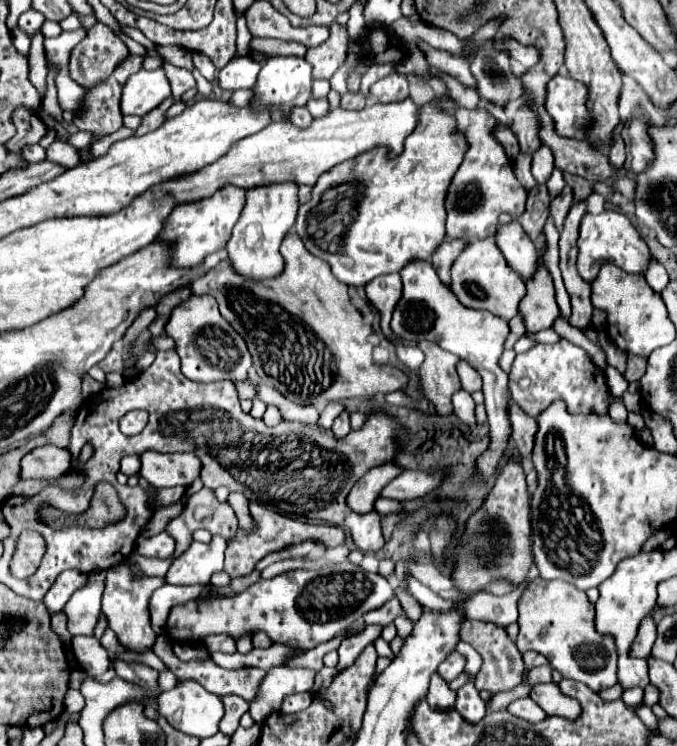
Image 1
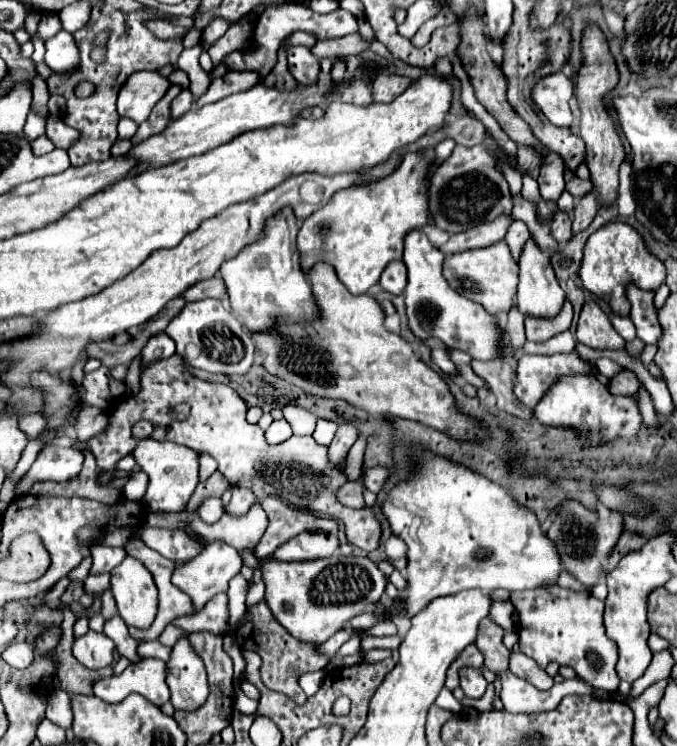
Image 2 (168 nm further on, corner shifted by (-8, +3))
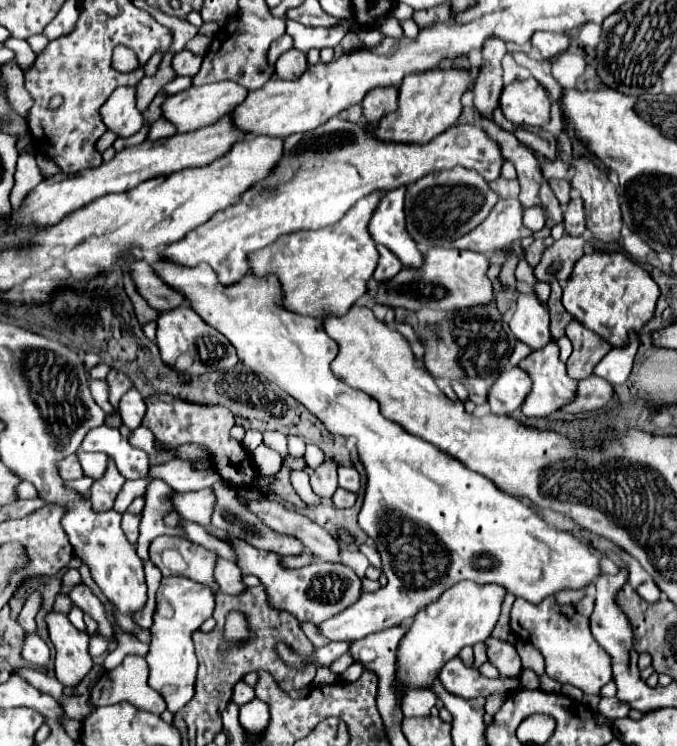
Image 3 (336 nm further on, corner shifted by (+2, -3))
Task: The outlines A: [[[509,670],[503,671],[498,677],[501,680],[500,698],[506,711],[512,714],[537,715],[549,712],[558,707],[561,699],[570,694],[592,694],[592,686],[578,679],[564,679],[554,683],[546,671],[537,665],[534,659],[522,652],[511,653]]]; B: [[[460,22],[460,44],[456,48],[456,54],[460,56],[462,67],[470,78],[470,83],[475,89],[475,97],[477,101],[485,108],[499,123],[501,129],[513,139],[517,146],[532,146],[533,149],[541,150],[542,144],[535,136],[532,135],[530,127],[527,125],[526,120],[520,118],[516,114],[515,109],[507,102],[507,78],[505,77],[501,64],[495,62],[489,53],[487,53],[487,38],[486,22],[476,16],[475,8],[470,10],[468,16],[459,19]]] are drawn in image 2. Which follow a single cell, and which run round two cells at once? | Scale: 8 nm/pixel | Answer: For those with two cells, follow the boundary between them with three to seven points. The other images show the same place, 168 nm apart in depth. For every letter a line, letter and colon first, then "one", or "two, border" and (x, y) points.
A: two, border (509, 670), (541, 690), (546, 690), (554, 683)
B: one

